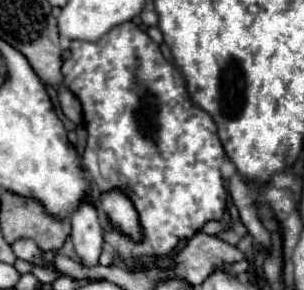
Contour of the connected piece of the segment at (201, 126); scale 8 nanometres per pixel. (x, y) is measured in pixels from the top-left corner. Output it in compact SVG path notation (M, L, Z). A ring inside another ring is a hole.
M133 21L117 25L117 33L107 33L95 43L73 41L69 51L71 57L63 63L63 83L73 91L83 107L85 129L89 133L83 165L99 191L119 187L131 197L143 227L141 241L133 241L123 233L117 233L103 217L107 231L105 239L127 263L143 257L143 269L151 269L155 267L155 255L167 255L179 239L191 239L207 221L219 221L223 217L227 191L219 167L225 151L217 137L215 121L207 111L191 105L191 95L181 71L163 59L159 45L155 45Z

